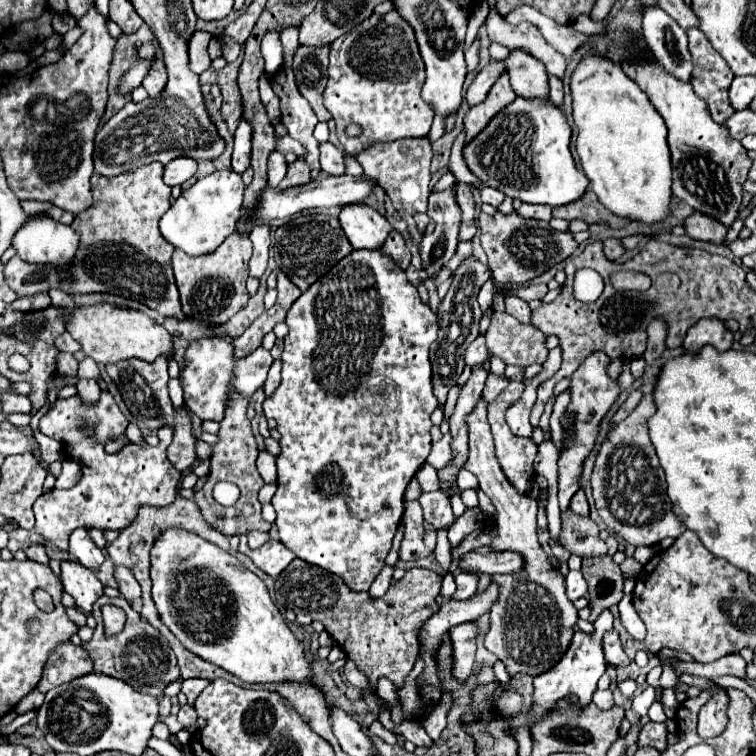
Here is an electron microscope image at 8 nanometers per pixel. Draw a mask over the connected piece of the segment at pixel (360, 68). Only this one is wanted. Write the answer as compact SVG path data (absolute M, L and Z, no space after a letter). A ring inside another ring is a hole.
M392 9L390 13L378 17L376 25L366 35L348 33L344 43L342 43L342 39L344 37L332 42L324 105L336 121L336 133L338 133L338 139L340 139L344 151L348 155L358 155L358 151L364 151L364 149L372 147L374 143L392 143L392 141L404 139L404 137L428 135L434 111L420 97L420 89L424 85L424 63L420 59L420 49L418 49L414 33L412 33L412 27L408 27L408 23L404 23L404 19L400 19L400 13L396 9ZM352 123L362 127L362 133L358 137L346 135L346 127Z

